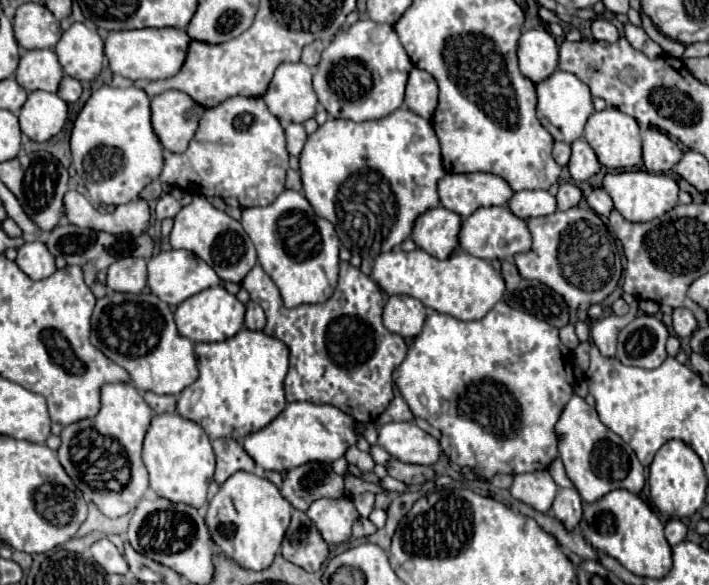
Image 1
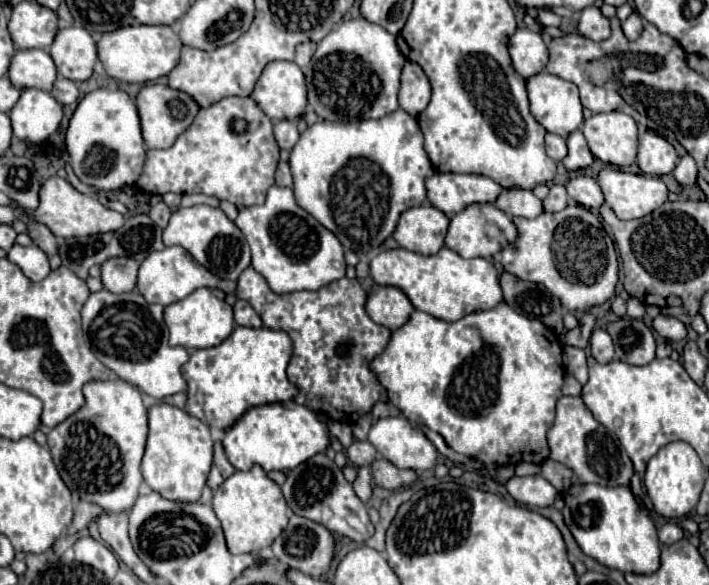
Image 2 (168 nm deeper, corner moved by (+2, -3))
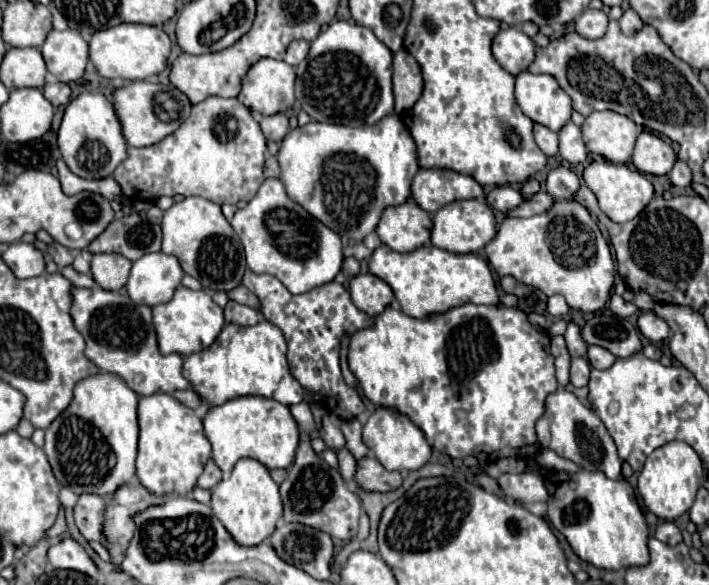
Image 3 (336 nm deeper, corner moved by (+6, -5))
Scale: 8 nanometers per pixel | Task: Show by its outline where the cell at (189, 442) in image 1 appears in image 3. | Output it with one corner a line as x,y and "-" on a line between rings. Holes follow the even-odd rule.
153,393
139,397
139,449
137,449
137,477
143,487
159,495
185,495
195,487
211,457
211,443
203,433
203,423
197,413
179,403
169,393

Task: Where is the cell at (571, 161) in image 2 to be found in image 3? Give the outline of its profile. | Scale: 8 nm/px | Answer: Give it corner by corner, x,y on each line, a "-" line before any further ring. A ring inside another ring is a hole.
573,121
565,123
563,129
559,131
559,153
571,165
585,163
587,159
587,147
583,143
581,129

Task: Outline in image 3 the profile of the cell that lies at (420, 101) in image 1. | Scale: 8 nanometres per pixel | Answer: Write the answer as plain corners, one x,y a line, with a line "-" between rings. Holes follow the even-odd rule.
401,49
393,53
393,95
395,95
395,113
403,113
415,105
423,91
421,67
415,57

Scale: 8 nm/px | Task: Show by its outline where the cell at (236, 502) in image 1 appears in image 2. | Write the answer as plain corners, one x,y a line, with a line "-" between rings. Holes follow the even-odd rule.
261,467
235,471
213,495
213,511
223,525
227,549
231,553
259,553
281,535
287,527
287,503
281,487
267,477

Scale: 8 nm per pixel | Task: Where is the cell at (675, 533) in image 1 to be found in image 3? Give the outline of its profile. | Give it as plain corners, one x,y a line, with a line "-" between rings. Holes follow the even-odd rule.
663,521
661,525
657,525
655,537
657,537
659,541
667,543
667,545
677,545
677,543
681,543
681,541
683,541
679,527
677,527
675,523
671,523
671,521

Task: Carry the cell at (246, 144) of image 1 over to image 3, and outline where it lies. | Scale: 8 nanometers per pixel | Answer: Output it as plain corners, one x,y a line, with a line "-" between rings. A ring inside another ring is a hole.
207,97
205,101
191,107
191,115
183,125
165,137
163,141
149,147
129,147
127,159
113,171
113,179
121,185
121,191
131,201
155,201
161,195
199,195
203,199
223,203
239,203
251,201
255,197
259,185
263,183
263,161
267,151
267,139
259,129
259,123
253,119
251,111
239,103
237,99
225,97

